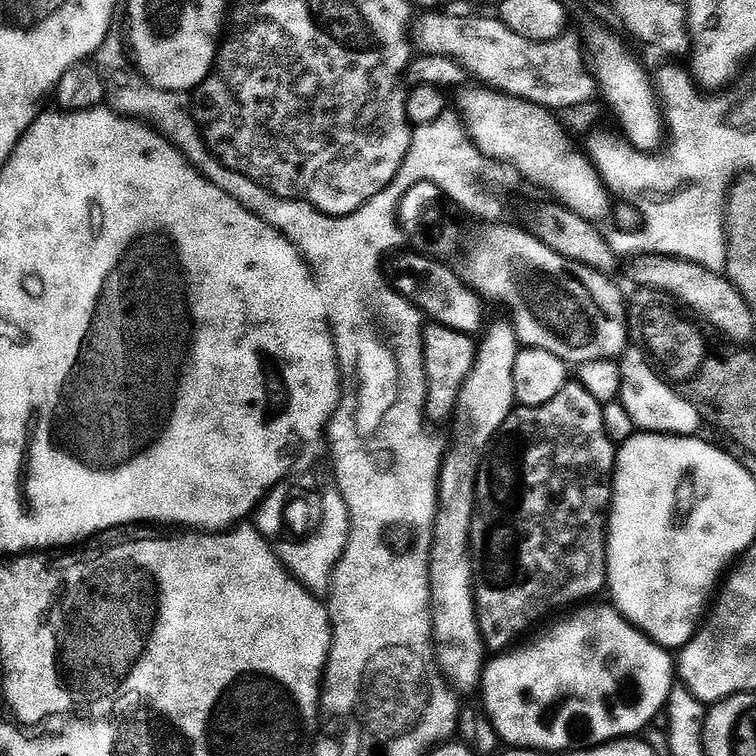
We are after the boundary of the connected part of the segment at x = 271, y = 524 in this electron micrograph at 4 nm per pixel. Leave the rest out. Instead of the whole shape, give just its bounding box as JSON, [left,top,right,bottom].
[254,472,350,598]

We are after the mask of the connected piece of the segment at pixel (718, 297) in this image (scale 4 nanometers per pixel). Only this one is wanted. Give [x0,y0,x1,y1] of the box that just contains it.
[666,257,752,344]

